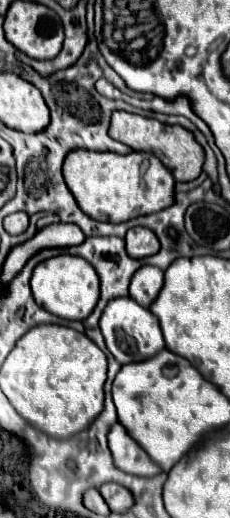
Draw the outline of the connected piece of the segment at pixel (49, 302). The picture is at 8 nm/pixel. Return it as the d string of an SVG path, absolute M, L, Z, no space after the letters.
M57 255L51 259L41 261L31 277L31 289L35 301L49 313L69 319L69 321L83 321L91 315L99 301L99 275L97 271L83 259L73 255Z

